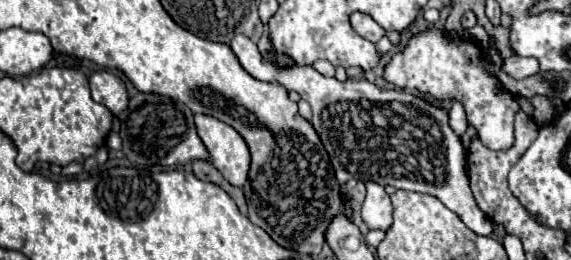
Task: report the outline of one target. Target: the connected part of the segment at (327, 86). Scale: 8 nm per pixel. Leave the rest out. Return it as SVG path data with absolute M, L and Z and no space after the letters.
M235 36L231 42L231 48L235 56L239 58L241 66L257 80L265 82L277 82L285 86L287 90L299 92L303 100L309 102L313 112L313 128L319 134L329 160L333 164L335 176L341 184L345 184L351 178L363 180L363 182L377 182L381 186L395 186L411 192L421 192L435 196L441 200L451 212L455 212L461 222L473 230L479 236L489 236L493 232L493 222L479 210L473 192L469 188L469 176L467 176L467 164L465 164L465 148L461 144L461 138L451 130L449 126L449 112L445 108L433 106L425 102L423 98L407 92L407 90L383 90L377 88L369 80L353 80L347 78L345 82L339 82L337 78L327 78L319 74L311 66L293 66L293 68L277 68L273 62L263 60L263 56L257 50L257 44L251 42L247 36Z

